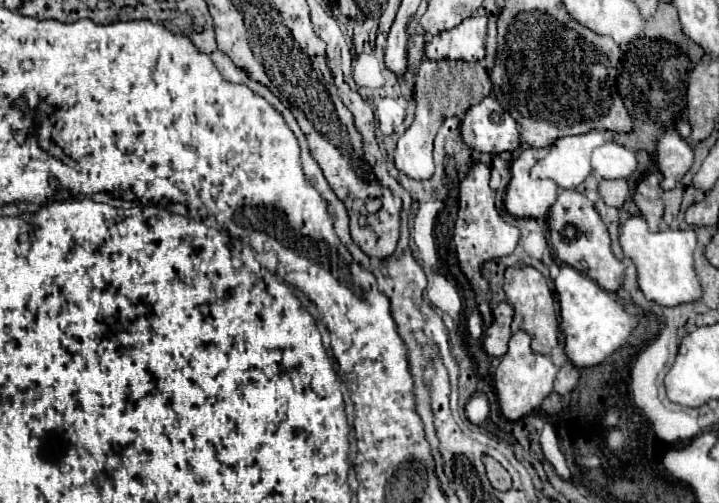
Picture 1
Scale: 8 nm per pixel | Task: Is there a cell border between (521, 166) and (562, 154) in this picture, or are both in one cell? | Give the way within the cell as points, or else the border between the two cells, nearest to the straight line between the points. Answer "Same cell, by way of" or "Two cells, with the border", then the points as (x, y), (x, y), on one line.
Two cells, with the border (555, 143), (555, 148), (531, 169), (530, 176), (533, 179), (550, 179), (556, 182), (561, 189)

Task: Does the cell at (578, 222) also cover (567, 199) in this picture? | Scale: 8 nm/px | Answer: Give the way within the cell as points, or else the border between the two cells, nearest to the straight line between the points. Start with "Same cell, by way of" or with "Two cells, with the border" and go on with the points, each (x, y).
Same cell, by way of (574, 207)

